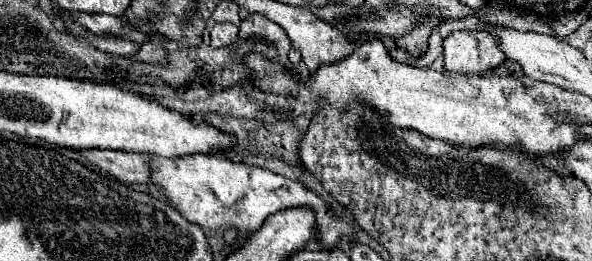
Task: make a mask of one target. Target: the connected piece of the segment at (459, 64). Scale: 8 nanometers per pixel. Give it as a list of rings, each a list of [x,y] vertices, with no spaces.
[[[457,30],[443,42],[443,68],[461,74],[479,74],[493,70],[505,62],[505,54],[497,48],[493,36],[485,32]]]

